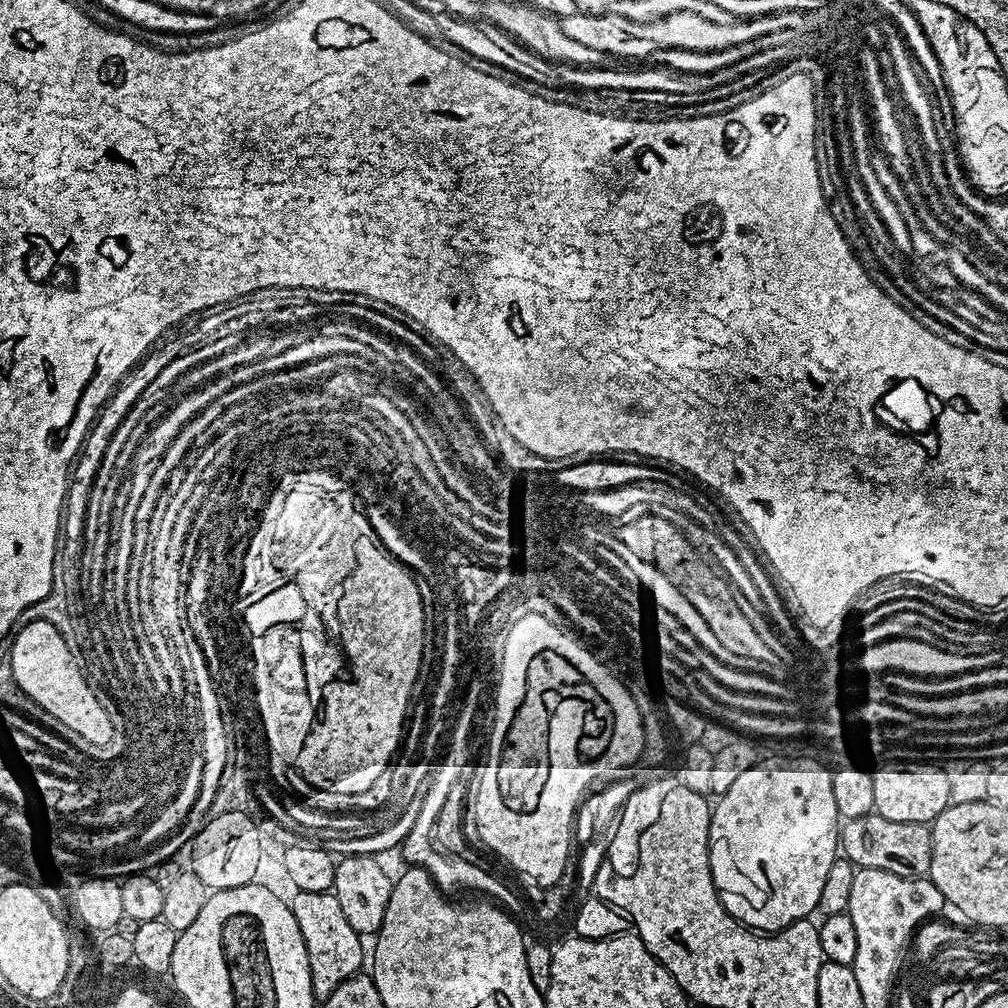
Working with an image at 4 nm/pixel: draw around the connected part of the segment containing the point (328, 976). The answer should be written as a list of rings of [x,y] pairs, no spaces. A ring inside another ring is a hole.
[[[298,892],[290,901],[294,914],[294,922],[298,922],[298,930],[302,930],[302,942],[306,942],[306,954],[310,962],[310,978],[312,979],[312,995],[322,1002],[338,985],[357,975],[366,964],[365,941],[346,922],[346,914],[342,914],[342,905],[338,903],[336,893]]]

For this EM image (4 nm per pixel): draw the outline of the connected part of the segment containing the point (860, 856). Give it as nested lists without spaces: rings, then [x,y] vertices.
[[[875,814],[855,816],[840,825],[839,851],[857,868],[886,870],[890,874],[924,878],[931,870],[932,830],[918,822],[894,822]]]

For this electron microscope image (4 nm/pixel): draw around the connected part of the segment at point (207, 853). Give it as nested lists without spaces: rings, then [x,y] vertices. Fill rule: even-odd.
[[[217,811],[217,816],[192,840],[190,870],[202,878],[210,890],[237,888],[252,883],[254,878],[254,866],[262,836],[261,833],[256,833],[256,824],[246,813],[236,811]]]

